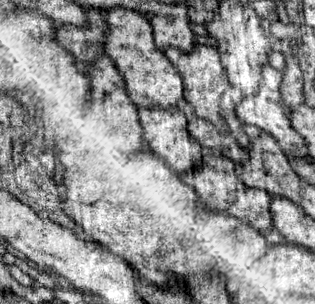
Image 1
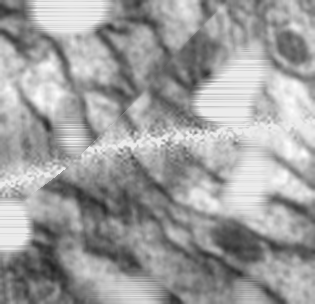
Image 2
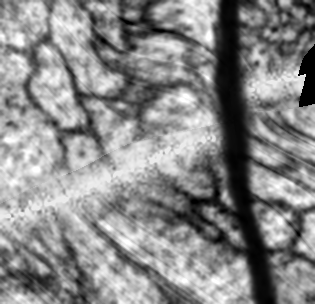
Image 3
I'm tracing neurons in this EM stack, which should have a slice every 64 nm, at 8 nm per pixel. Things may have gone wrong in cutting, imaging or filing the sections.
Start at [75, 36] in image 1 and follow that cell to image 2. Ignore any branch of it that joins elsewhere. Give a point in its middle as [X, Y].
[26, 26]

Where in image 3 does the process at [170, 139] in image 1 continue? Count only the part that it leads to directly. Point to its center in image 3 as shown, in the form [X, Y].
[113, 120]

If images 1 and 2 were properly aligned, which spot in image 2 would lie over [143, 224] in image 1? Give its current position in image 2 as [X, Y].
[112, 166]

